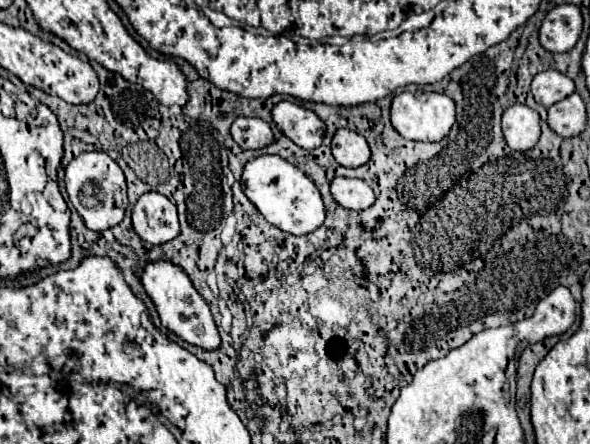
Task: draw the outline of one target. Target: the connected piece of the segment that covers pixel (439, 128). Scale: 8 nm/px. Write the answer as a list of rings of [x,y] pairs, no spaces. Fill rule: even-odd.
[[[400,92],[392,100],[392,110],[390,110],[390,120],[392,126],[406,138],[406,140],[424,140],[424,142],[440,142],[454,126],[456,122],[456,104],[450,96],[446,94],[436,94],[436,92]]]

